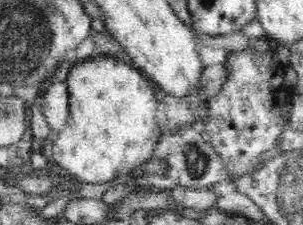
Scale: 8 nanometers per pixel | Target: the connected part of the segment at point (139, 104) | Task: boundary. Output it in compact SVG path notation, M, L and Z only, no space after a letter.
M95 52L88 61L76 63L66 78L69 90L67 126L53 138L54 160L67 169L78 182L105 183L117 175L127 175L145 161L154 161L153 151L159 141L157 99L147 77L119 54Z

